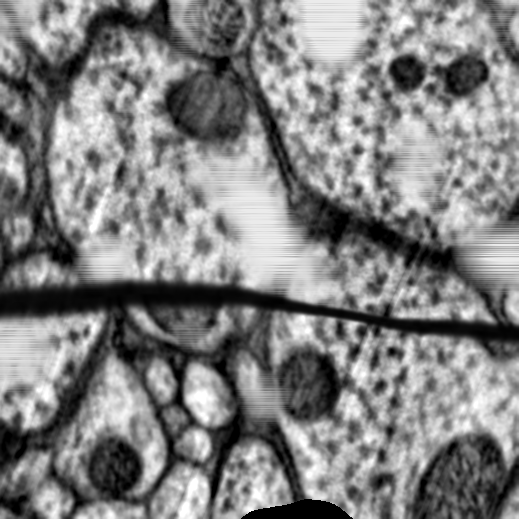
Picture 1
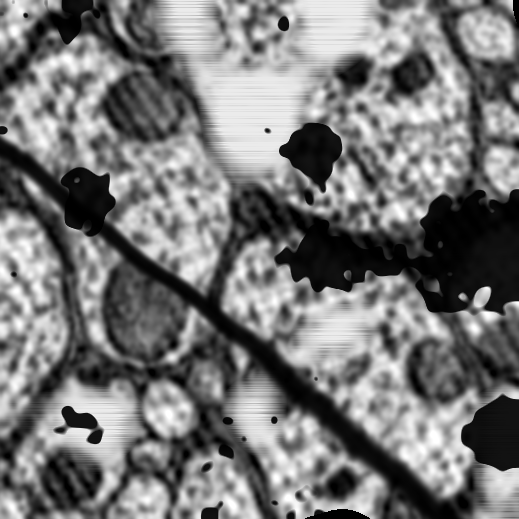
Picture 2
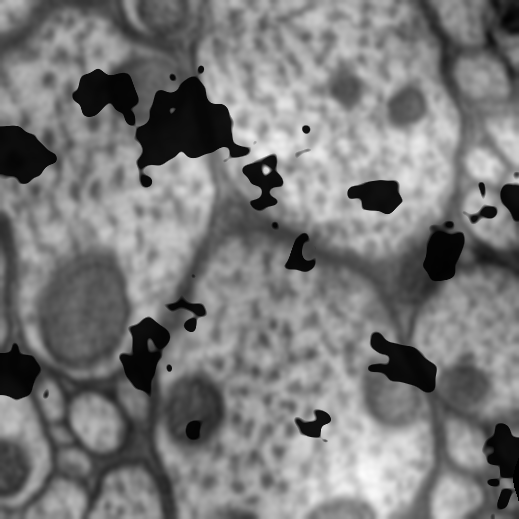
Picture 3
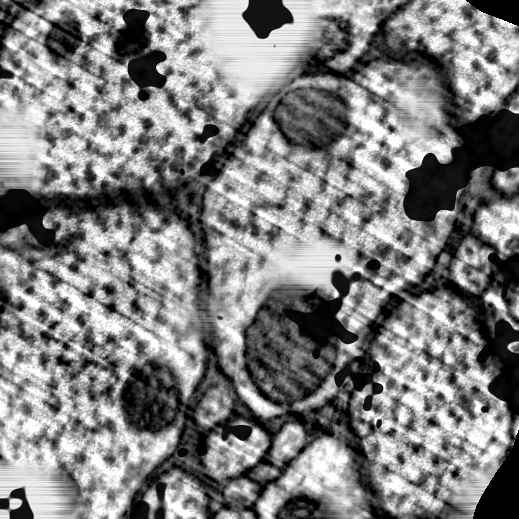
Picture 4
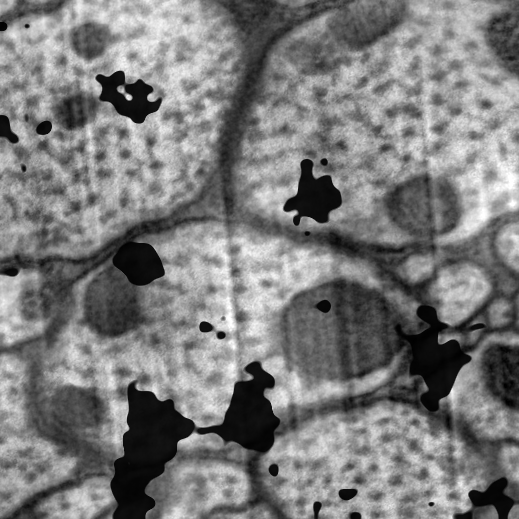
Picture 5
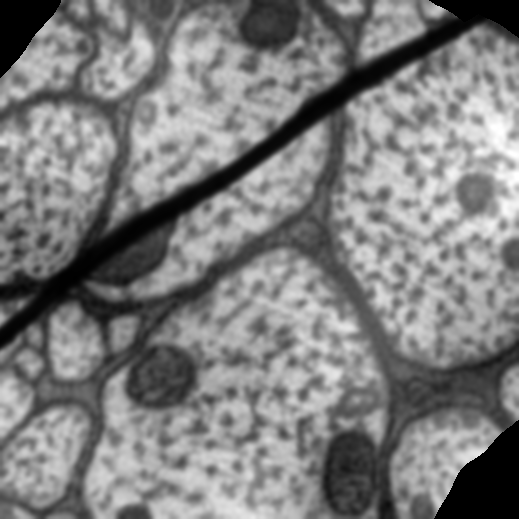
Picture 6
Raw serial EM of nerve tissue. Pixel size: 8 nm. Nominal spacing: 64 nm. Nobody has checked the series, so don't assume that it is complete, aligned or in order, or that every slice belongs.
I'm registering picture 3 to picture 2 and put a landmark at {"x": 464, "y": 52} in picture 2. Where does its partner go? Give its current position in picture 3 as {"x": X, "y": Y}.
{"x": 460, "y": 97}

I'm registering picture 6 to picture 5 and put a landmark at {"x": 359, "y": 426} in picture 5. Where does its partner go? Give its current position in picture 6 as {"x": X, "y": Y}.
{"x": 70, "y": 228}

